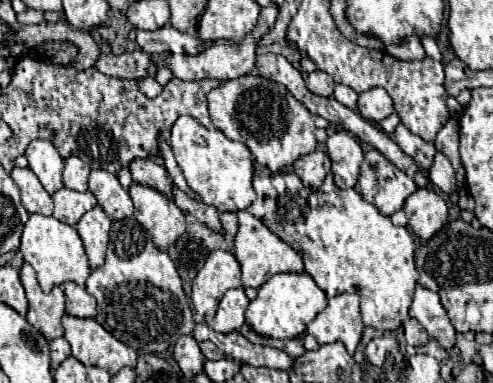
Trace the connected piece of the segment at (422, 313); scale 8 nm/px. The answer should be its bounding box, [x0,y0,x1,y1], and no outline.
[409,286,457,350]

